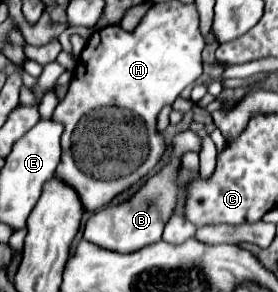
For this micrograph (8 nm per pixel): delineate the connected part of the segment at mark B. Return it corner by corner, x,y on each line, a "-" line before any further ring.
183,131
175,137
173,141
173,155
171,155
171,165
165,167
161,173
155,177
147,179
147,183
123,205
117,207
107,207
103,211
97,211
95,215
89,217
85,225
85,239
117,253
133,253
139,251
147,245
153,245
161,239
163,227
169,221
175,201
177,201
177,185
175,185
175,169
181,161
181,155
187,151
199,151
201,149
201,139
193,131

